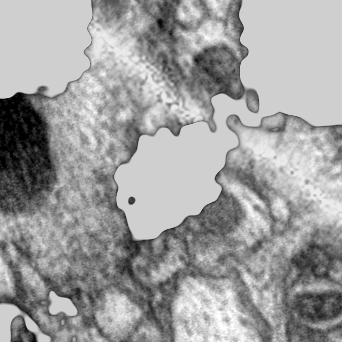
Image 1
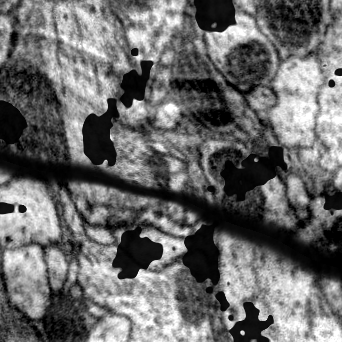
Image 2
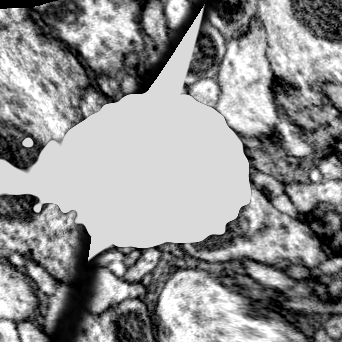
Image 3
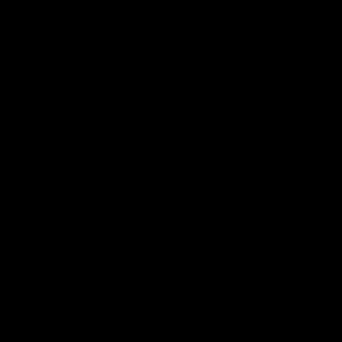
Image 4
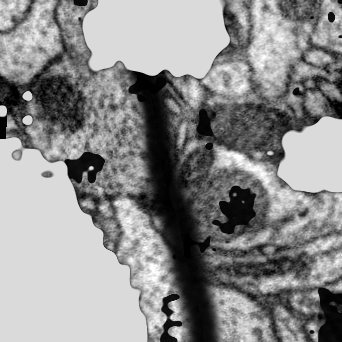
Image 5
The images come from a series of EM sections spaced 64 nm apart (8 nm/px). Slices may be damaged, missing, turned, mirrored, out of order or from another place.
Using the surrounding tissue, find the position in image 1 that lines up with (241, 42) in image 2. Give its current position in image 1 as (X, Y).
(211, 44)

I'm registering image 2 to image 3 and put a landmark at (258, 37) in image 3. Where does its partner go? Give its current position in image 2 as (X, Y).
(317, 50)

